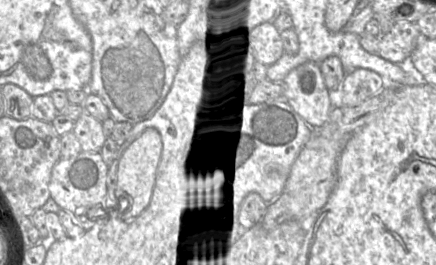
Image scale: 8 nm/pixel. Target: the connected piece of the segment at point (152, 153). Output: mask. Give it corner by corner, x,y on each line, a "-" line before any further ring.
153,127
146,129
122,154
118,166
116,198
130,196
132,201
122,214
122,219
131,222
149,205
155,185
157,168
162,154
162,139
159,131

